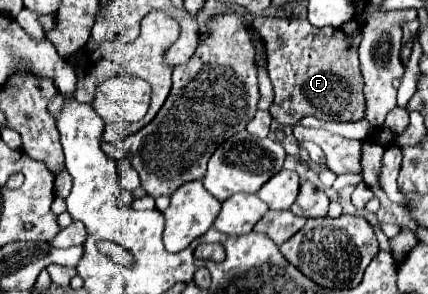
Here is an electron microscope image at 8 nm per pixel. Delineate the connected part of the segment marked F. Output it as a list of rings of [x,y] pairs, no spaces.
[[[254,17],[252,27],[260,33],[266,45],[268,59],[268,77],[274,85],[274,105],[270,107],[272,117],[282,125],[296,125],[302,117],[314,115],[318,119],[338,117],[340,121],[356,121],[366,113],[364,101],[364,79],[360,71],[360,63],[356,47],[350,47],[350,41],[340,29],[322,27],[314,29],[306,19],[272,19],[272,17]]]

